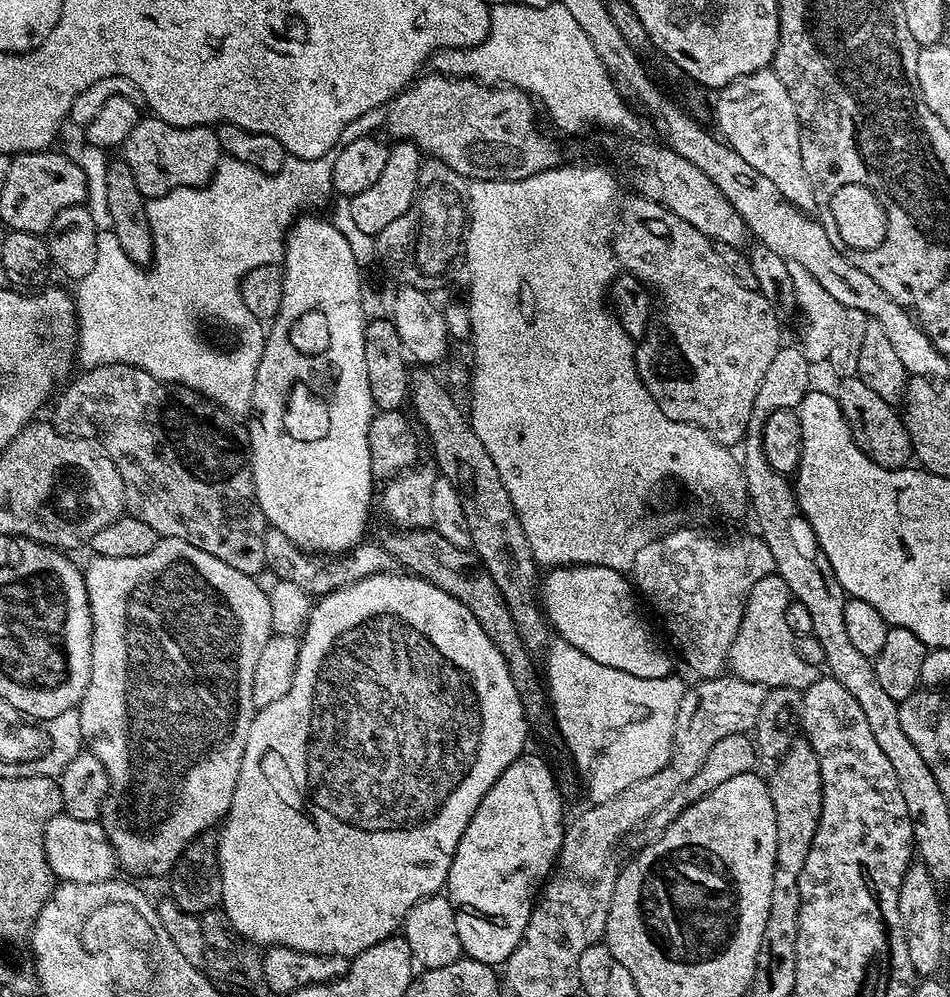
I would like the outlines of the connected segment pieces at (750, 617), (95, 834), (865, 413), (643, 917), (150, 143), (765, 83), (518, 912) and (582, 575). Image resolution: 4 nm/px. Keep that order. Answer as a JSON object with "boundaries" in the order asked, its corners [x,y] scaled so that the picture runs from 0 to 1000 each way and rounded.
{"boundaries":[[[[794,584],[783,608],[777,636],[766,653],[765,673],[777,681],[800,686],[805,692],[829,690],[845,694],[862,681],[862,669],[849,666],[841,659],[838,638],[832,642],[829,638],[825,638],[825,634],[821,634],[821,638],[813,638],[813,634],[808,634],[808,638],[800,638],[800,606],[825,606],[821,590],[800,590],[800,585]]],[[[71,816],[53,820],[46,834],[46,852],[60,884],[94,887],[116,883],[123,878],[122,855],[116,849],[109,829],[101,822],[83,822]]],[[[904,377],[885,380],[879,398],[894,435],[907,455],[912,455],[912,459],[929,469],[951,469],[961,460],[960,444],[948,414],[940,406],[928,403],[928,399],[924,399],[924,395],[920,395],[920,391],[916,391],[916,387],[912,387],[912,383],[907,383]]],[[[712,847],[712,851],[699,851],[699,855],[686,859],[686,867],[674,879],[669,919],[674,919],[674,931],[678,931],[682,947],[703,967],[716,967],[716,971],[749,967],[779,939],[779,887],[775,887],[775,875],[745,847]]],[[[149,118],[132,138],[128,158],[137,166],[147,194],[157,199],[173,197],[184,189],[214,189],[233,164],[234,153],[222,127],[184,128],[173,120]]],[[[799,68],[771,80],[753,93],[754,124],[767,148],[789,162],[798,175],[811,179],[829,204],[843,211],[858,210],[860,204],[848,171],[844,166],[842,123],[836,114],[836,102],[827,94],[823,78],[812,68]]],[[[556,757],[546,758],[524,780],[524,784],[516,788],[482,845],[482,853],[472,874],[469,898],[480,912],[487,958],[519,969],[529,968],[537,957],[541,957],[554,933],[566,892],[576,884],[594,840],[594,810],[589,807],[592,795],[586,779],[573,767],[571,759]]],[[[628,566],[582,570],[572,575],[566,602],[584,637],[613,652],[613,656],[625,660],[625,664],[667,676],[672,680],[701,680],[708,677],[708,655],[703,655],[682,631],[669,607],[671,591],[658,575]]]]}

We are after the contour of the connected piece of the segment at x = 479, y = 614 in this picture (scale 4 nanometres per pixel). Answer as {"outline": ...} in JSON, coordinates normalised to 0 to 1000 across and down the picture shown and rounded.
{"outline":[[[454,529],[435,532],[413,532],[408,539],[402,542],[402,547],[417,561],[422,571],[428,572],[435,578],[441,578],[443,582],[461,588],[461,592],[469,592],[486,608],[491,608],[503,620],[503,628],[512,632],[512,640],[520,644],[537,672],[537,680],[541,684],[541,692],[545,692],[545,700],[552,709],[552,719],[557,724],[559,733],[564,734],[573,742],[585,742],[587,731],[585,720],[579,709],[579,699],[575,693],[572,681],[564,679],[564,666],[560,663],[561,655],[549,644],[545,632],[541,628],[541,620],[537,612],[531,606],[528,596],[516,580],[516,576],[509,573],[508,566],[501,561],[496,553],[478,548],[476,544],[469,544],[465,536],[461,536]]]}

